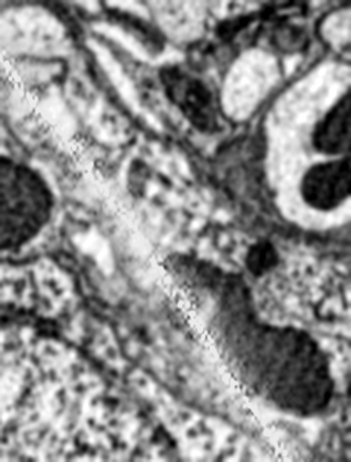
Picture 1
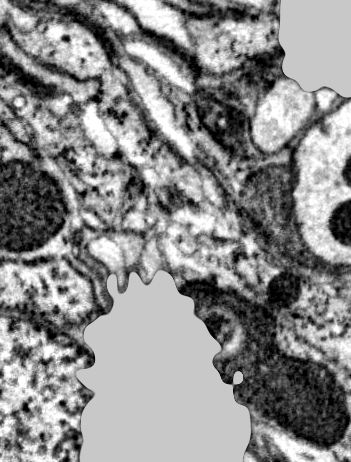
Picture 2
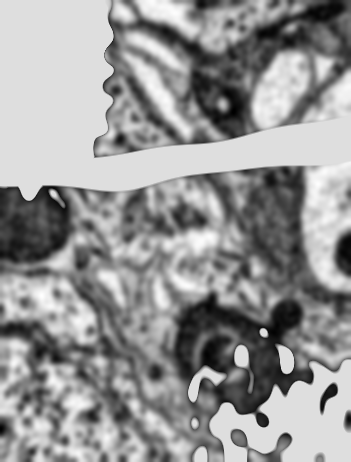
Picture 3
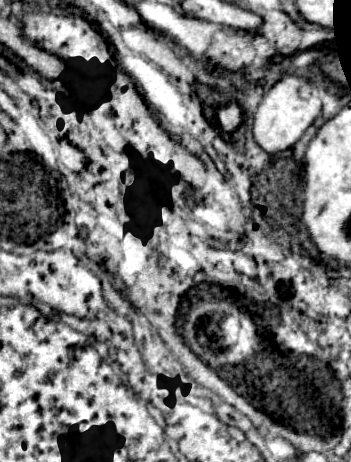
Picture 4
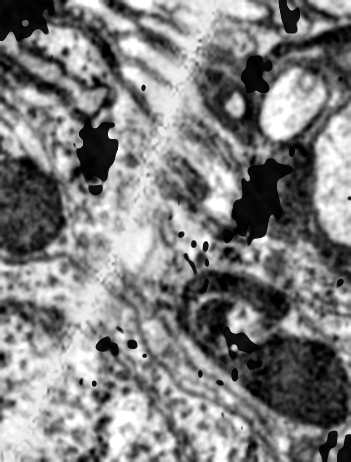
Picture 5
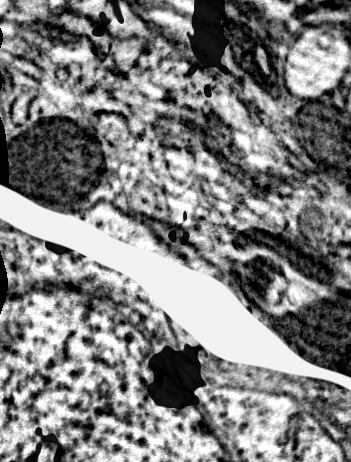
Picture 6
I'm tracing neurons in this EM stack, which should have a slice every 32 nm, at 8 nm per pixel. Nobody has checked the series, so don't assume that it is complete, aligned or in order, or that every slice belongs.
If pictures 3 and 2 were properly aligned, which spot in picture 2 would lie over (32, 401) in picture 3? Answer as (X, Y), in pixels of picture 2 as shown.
(28, 370)

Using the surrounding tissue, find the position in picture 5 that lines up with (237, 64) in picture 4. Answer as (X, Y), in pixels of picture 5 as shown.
(240, 54)

